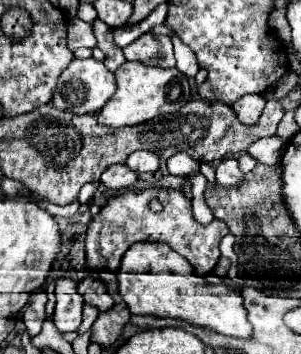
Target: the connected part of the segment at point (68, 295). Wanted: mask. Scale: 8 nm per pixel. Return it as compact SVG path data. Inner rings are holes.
M70 279L56 281L56 311L54 311L54 325L60 333L76 331L82 321L82 307L84 299L76 291L76 285Z

